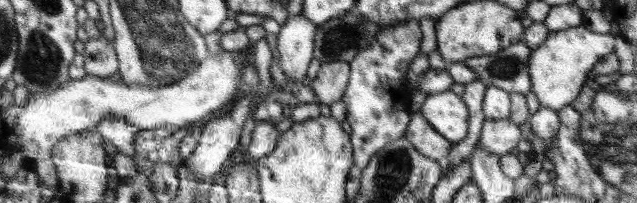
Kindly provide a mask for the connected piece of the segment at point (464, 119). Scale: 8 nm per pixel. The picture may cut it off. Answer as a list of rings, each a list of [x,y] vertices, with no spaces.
[[[452,90],[429,94],[422,107],[422,115],[431,126],[452,143],[464,140],[470,127],[470,110],[464,99]]]

